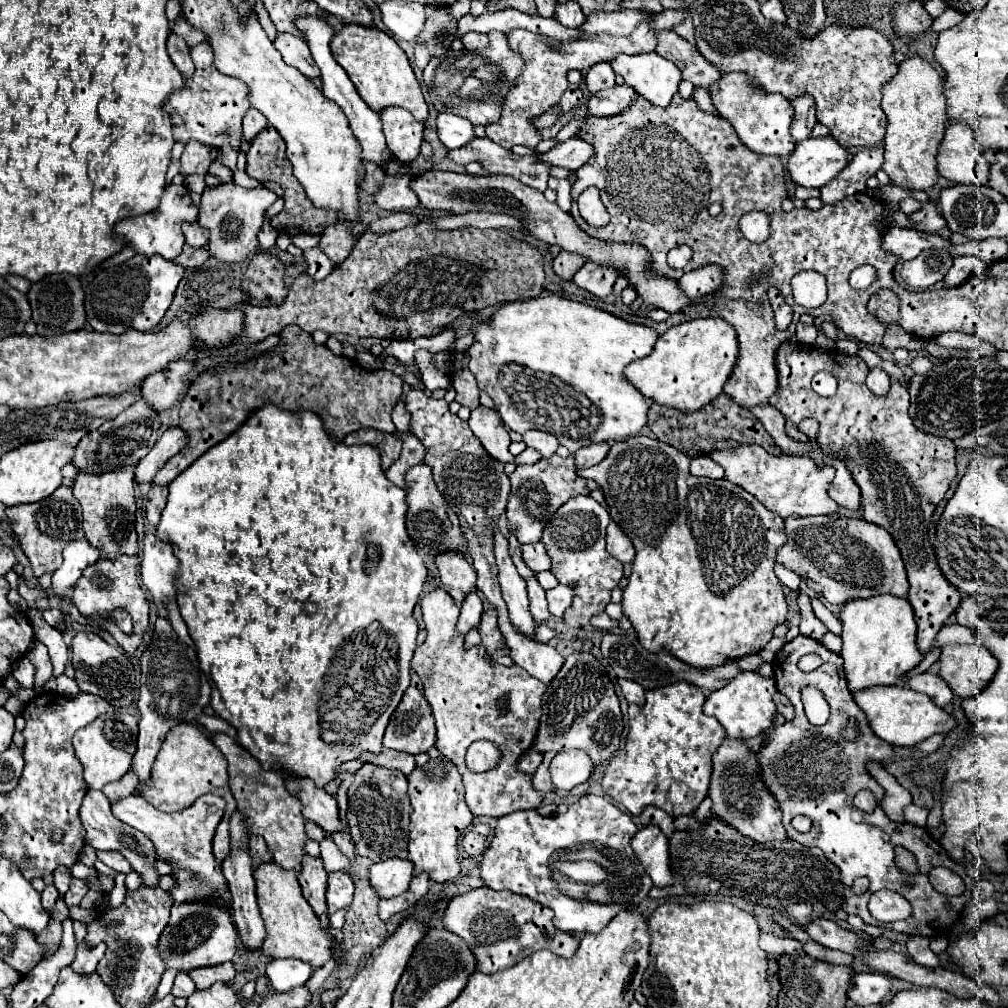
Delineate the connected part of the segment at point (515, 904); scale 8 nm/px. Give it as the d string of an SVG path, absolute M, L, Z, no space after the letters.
M489 887L471 889L463 895L455 895L447 911L443 915L443 925L447 931L463 937L467 947L477 961L477 971L481 973L497 973L501 969L513 967L523 957L531 955L539 949L549 949L561 957L571 957L579 941L573 933L563 933L553 927L551 923L553 911L527 899L523 895L515 895L511 891L495 891Z

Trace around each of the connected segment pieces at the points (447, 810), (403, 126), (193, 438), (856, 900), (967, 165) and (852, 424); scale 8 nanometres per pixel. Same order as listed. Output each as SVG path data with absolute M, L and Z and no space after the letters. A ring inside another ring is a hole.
M431 759L423 767L407 777L409 781L409 799L413 807L411 825L409 825L409 861L415 865L415 875L427 871L435 881L453 881L459 875L457 863L457 837L471 825L473 815L465 803L463 781L457 767L447 759Z
M399 107L385 109L381 113L381 121L383 133L387 137L387 147L391 149L391 153L403 163L417 159L421 153L425 125L419 123L407 109Z
M289 325L281 331L279 349L271 355L263 355L249 365L225 367L215 373L205 373L191 385L181 403L179 427L187 433L187 447L169 459L165 467L155 475L153 485L167 487L181 471L185 471L197 457L201 457L209 447L223 441L231 431L235 431L251 411L275 403L281 409L311 409L323 417L327 429L343 439L351 431L363 427L375 427L387 433L395 431L391 423L391 411L401 399L403 381L387 369L369 371L365 367L353 365L349 359L335 359L335 355L325 345L315 345L311 333Z
M799 635L797 639L785 643L783 649L777 653L777 657L773 661L773 671L775 671L777 689L783 695L787 695L795 707L795 717L791 721L787 721L785 725L781 725L777 729L769 729L763 733L769 741L761 747L757 761L761 765L761 779L763 779L765 787L771 791L773 797L777 797L779 809L783 813L783 825L787 829L787 835L805 847L819 847L825 853L825 857L839 867L839 871L843 875L841 877L843 885L851 887L857 877L861 877L861 875L869 877L869 881L871 881L869 891L865 891L861 895L845 893L845 907L843 909L849 915L859 915L869 925L891 927L895 931L909 933L909 935L925 935L925 937L945 935L951 929L951 925L961 917L963 907L967 905L967 901L973 895L975 881L967 875L967 871L963 869L963 863L949 859L943 845L927 829L911 825L911 823L891 821L883 813L881 805L877 805L873 813L865 813L867 823L863 821L861 813L855 813L853 795L859 789L869 789L875 797L883 797L883 787L865 769L867 761L883 763L883 761L893 759L895 753L893 753L891 745L887 745L883 739L879 739L873 733L873 729L869 727L869 723L865 719L865 713L853 701L851 691L847 687L847 679L843 675L841 655L827 651L827 647L823 647L817 639ZM807 653L817 653L823 659L823 665L811 673L803 673L797 667L799 657L803 657ZM807 685L817 687L831 707L831 717L823 727L811 725L809 719L805 717L803 701L801 701L801 689ZM849 717L855 717L855 721L857 721L855 741L847 741L841 737L841 731L847 727ZM795 815L807 815L813 819L813 827L809 831L811 837L805 837L805 833L799 833L791 825ZM895 845L903 845L905 849L909 849L917 857L917 863L921 869L919 875L907 875L895 867L895 861L893 861L895 859L895 853L893 853ZM939 865L949 867L951 871L955 871L963 879L965 891L959 897L943 895L943 893L935 891L933 885L929 883L927 871L931 871L933 867L939 867ZM879 889L891 889L891 891L901 893L913 907L911 919L903 919L903 921L895 921L895 923L881 923L881 921L873 919L869 909L867 909L867 903L869 903L871 893L875 893Z
M951 121L939 145L939 173L955 183L987 185L989 163L975 147L975 135L967 123Z
M787 341L779 347L777 371L779 371L779 391L769 399L769 403L773 407L777 407L783 413L783 417L787 419L787 435L797 441L809 441L809 437L799 429L799 423L807 417L815 419L819 423L819 433L817 433L815 441L823 447L823 451L849 455L849 459L843 459L843 461L851 469L855 483L861 489L863 517L869 523L875 523L875 525L887 529L891 533L891 537L895 539L897 547L901 549L907 577L909 577L909 585L911 585L907 599L913 605L915 621L919 627L917 629L917 647L923 655L927 655L931 649L935 649L935 637L937 637L939 629L947 623L947 619L955 613L955 609L961 603L961 593L955 591L955 587L941 575L935 555L933 555L933 547L927 541L931 515L933 515L935 507L939 505L939 501L945 497L951 481L957 477L953 441L933 437L933 435L927 435L927 433L915 429L908 414L909 391L903 383L891 381L891 389L889 389L887 397L879 397L873 391L869 391L865 385L865 377L869 373L869 367L865 365L865 361L859 355L847 357L847 355L839 355L837 351L823 353L813 345L801 345L797 341ZM821 369L827 369L839 381L837 395L833 395L829 399L817 395L811 389L811 377Z

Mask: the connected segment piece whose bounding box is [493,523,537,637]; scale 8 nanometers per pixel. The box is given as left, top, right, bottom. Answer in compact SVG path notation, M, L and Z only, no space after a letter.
M495 523L495 535L493 535L493 545L495 545L495 557L499 565L499 583L503 591L503 599L507 601L509 617L511 623L527 637L535 637L533 629L537 627L531 619L529 613L529 601L527 601L527 583L523 577L517 575L515 565L511 563L509 555L509 541L507 537L499 531Z

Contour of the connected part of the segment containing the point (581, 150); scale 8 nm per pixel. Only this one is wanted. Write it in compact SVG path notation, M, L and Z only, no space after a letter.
M571 137L545 153L543 161L547 161L549 165L567 167L569 171L577 171L579 167L583 167L583 163L587 163L587 159L591 159L591 155L591 143L583 143L583 139L579 137Z

